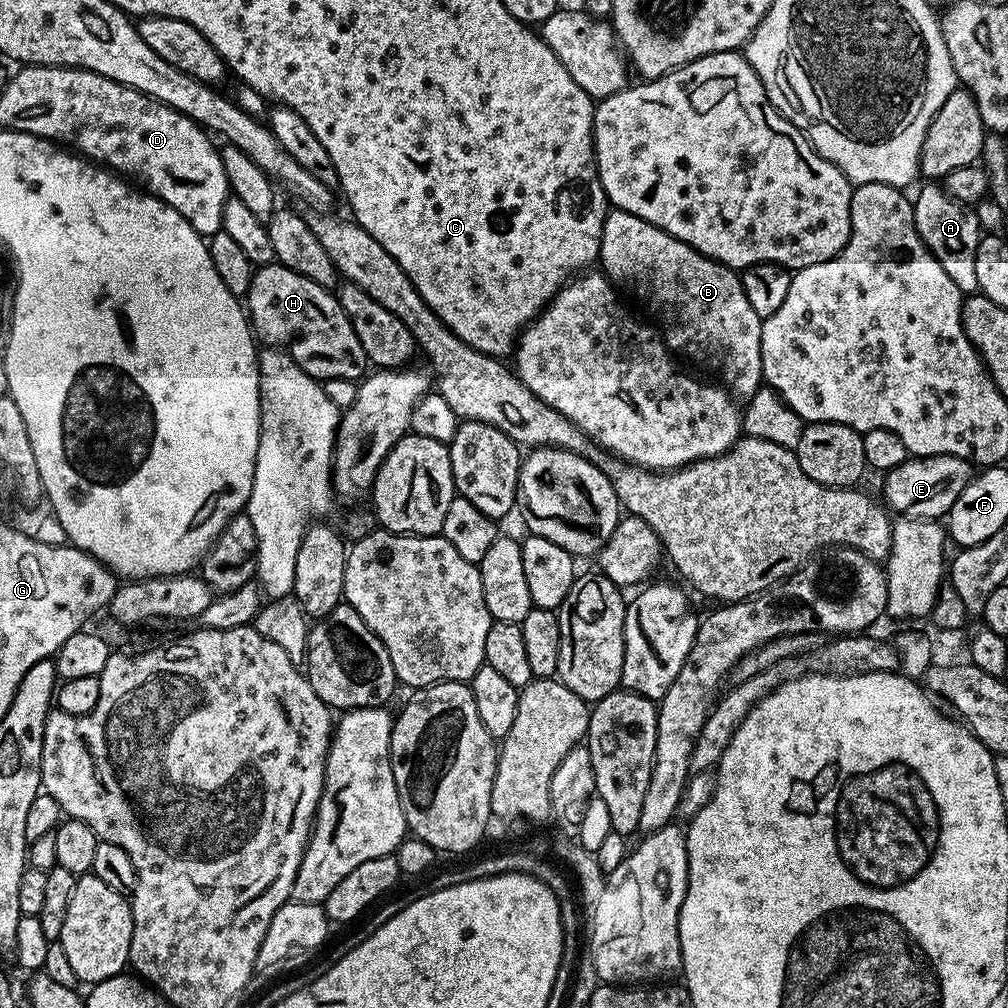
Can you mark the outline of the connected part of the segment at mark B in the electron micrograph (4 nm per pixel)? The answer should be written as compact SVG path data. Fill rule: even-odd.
M619 210L609 211L608 217L604 219L598 264L604 275L612 281L613 285L619 286L625 293L627 293L626 291L636 291L637 298L660 319L661 325L659 324L659 327L662 329L664 343L668 345L673 353L679 354L679 352L681 352L682 355L689 356L692 360L709 360L709 362L720 371L721 378L719 377L719 379L723 381L733 397L741 398L740 396L744 396L743 398L751 398L755 392L762 387L764 384L764 371L762 370L762 317L758 314L754 314L754 310L746 298L746 290L742 290L740 277L733 269L727 268L725 264L720 264L716 260L706 258L701 252L694 250L686 242L682 242L678 238L666 234L666 230L662 230L658 226L654 226L650 222L638 218L634 214L621 212Z

